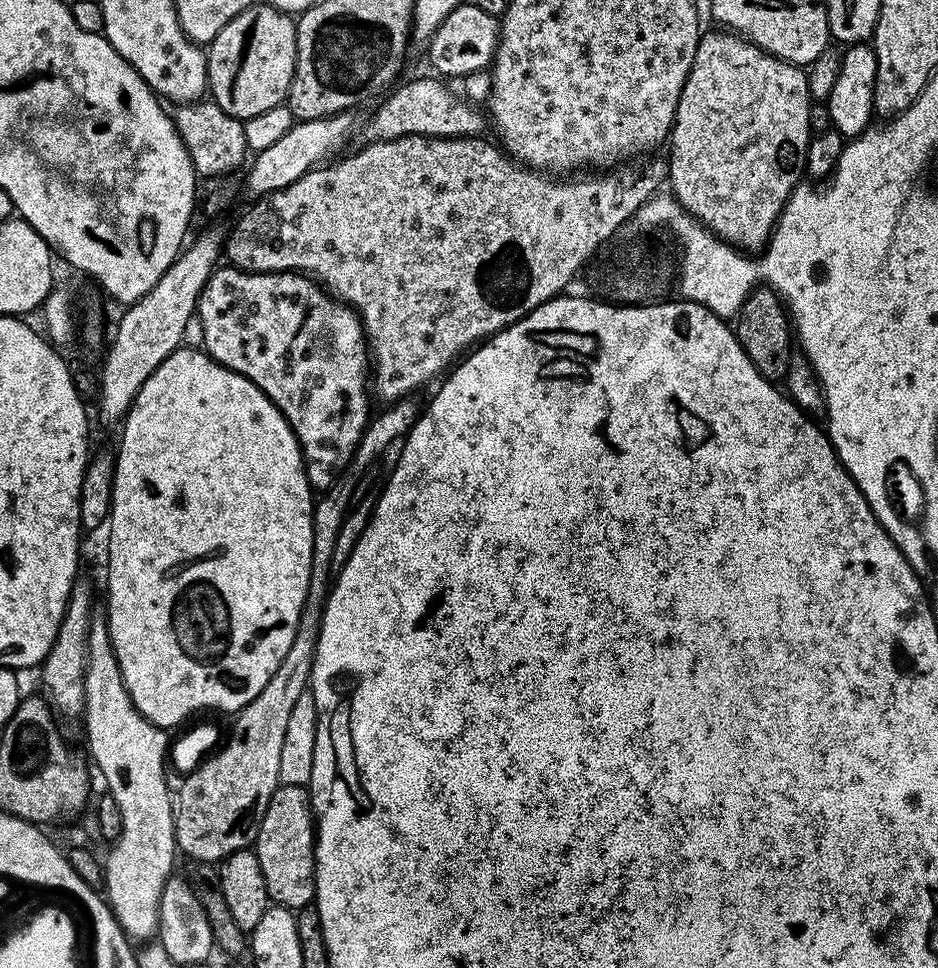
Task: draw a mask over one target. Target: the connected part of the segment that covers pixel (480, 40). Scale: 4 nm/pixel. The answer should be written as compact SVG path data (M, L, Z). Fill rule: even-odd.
M462 2L446 18L438 30L434 30L432 39L427 41L428 60L432 63L431 71L439 74L441 77L448 76L468 76L471 72L480 72L491 65L493 58L496 56L496 43L500 40L500 26L497 17L486 14L486 10L478 10L474 2Z

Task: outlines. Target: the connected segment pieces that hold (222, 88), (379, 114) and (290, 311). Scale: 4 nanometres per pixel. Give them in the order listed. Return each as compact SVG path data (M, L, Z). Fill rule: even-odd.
M253 2L238 18L230 18L207 45L208 92L211 103L241 122L281 107L288 99L290 82L296 76L296 20L289 13L271 8L266 2Z
M432 74L427 75L421 80L412 80L409 84L401 83L383 97L385 100L373 110L372 117L364 124L365 141L393 140L403 136L479 137L483 133L480 131L483 130L484 124L486 128L485 113L481 109L480 113L474 105L467 104L462 97L455 96L444 85L447 83L443 79Z
M220 266L200 295L198 324L199 320L204 331L203 351L222 366L250 378L278 406L300 444L308 484L317 493L327 492L347 469L370 419L370 353L359 316L307 275L244 272L240 268Z

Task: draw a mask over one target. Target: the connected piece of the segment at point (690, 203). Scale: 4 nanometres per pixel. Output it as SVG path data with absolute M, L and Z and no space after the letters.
M716 30L720 32L705 31L698 42L698 50L694 54L694 62L690 74L684 83L682 94L678 98L678 110L676 111L676 120L672 124L670 133L670 145L672 144L672 156L667 157L668 162L668 180L672 188L671 195L676 197L677 202L684 207L684 211L695 216L709 232L713 232L719 240L732 245L741 250L760 250L767 245L772 236L772 230L776 227L776 219L780 217L788 198L796 185L801 183L802 177L806 172L804 159L808 153L808 142L810 131L808 123L810 122L810 110L812 104L807 88L807 78L803 67L788 64L784 60L772 56L768 52L761 50L757 44L751 40L739 35L733 34L728 30Z

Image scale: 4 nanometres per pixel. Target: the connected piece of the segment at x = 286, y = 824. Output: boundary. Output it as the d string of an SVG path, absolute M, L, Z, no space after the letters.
M280 784L266 807L254 843L266 878L268 899L281 908L299 910L316 899L316 837L309 789L303 784Z

